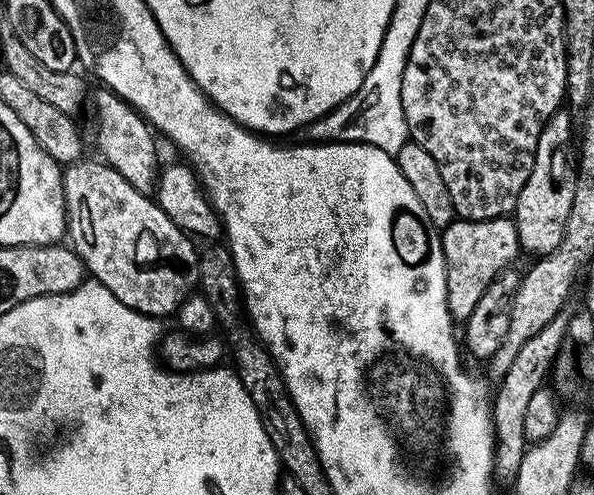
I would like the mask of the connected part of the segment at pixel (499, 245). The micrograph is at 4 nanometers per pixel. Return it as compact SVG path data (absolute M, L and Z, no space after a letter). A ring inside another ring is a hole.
M511 217L502 219L460 219L442 228L443 252L445 253L445 277L447 278L447 308L452 320L466 321L469 313L477 309L477 301L485 294L485 289L499 274L508 270L515 259L515 254L520 254L519 238L515 228L515 220Z

